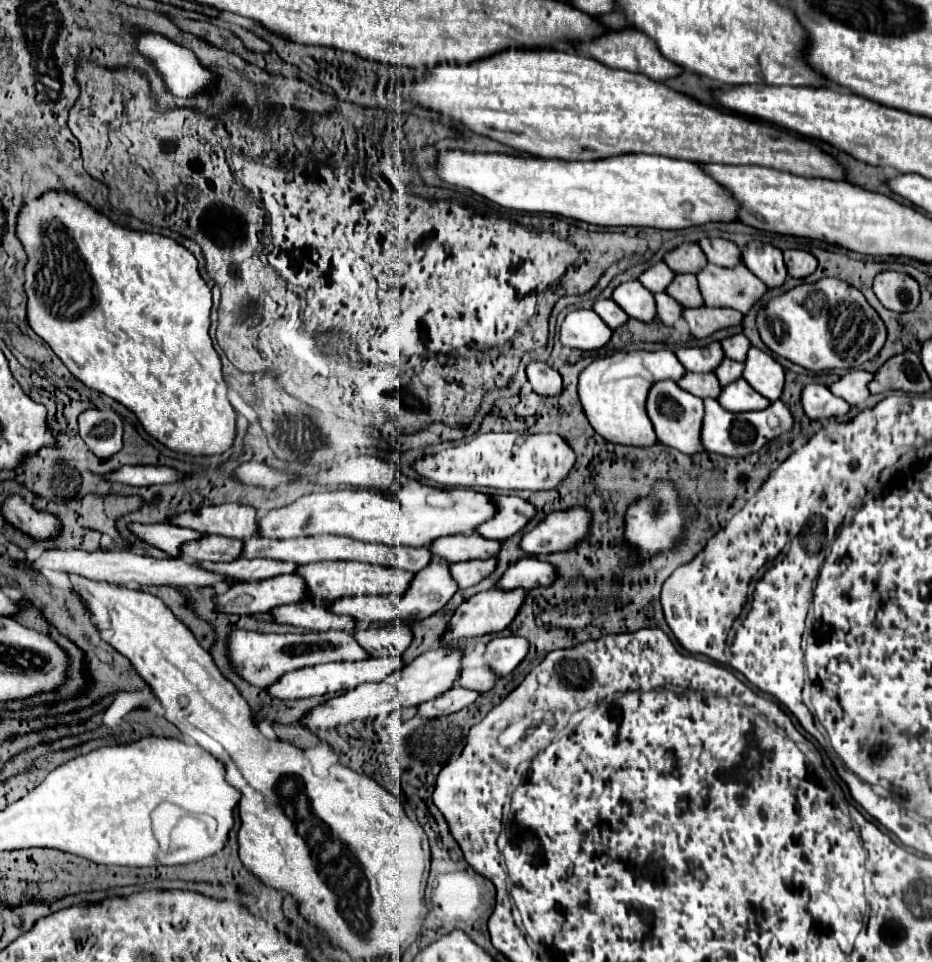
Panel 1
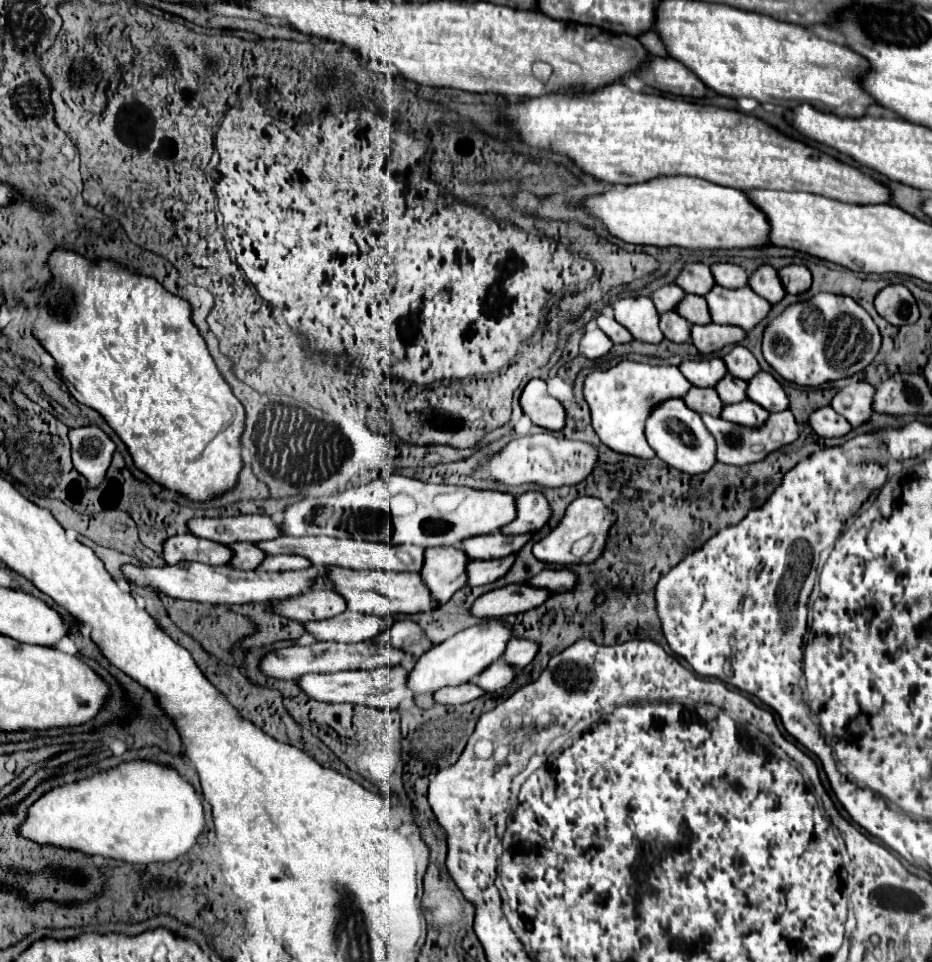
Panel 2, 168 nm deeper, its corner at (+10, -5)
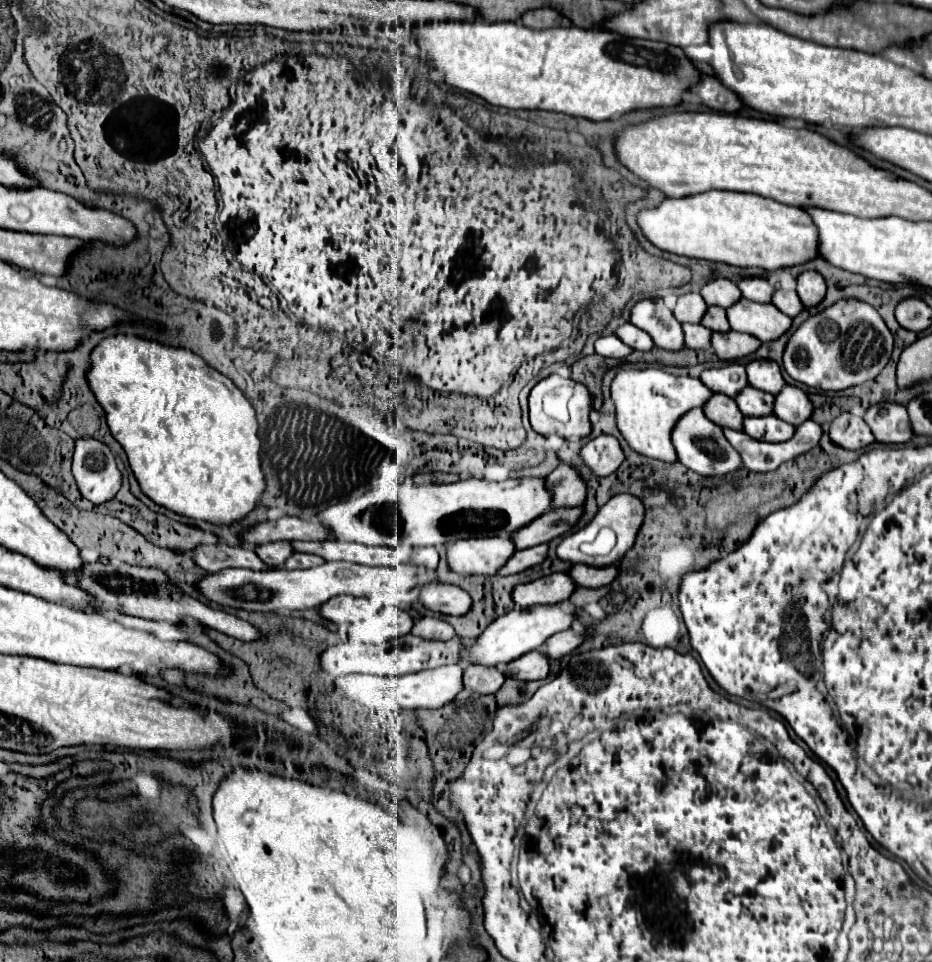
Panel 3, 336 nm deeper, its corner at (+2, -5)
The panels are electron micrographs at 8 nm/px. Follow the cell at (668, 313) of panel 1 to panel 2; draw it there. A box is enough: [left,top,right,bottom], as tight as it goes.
[660,310,690,342]

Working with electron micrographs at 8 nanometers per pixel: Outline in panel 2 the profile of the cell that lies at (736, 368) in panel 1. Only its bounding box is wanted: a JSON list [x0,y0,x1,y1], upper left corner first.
[716,374,746,404]

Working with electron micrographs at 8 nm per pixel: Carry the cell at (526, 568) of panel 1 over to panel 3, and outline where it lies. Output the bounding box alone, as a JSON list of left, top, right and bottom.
[568,564,620,588]

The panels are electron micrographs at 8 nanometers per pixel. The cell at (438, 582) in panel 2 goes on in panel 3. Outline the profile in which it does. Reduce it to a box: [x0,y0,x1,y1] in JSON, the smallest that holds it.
[448,536,516,574]

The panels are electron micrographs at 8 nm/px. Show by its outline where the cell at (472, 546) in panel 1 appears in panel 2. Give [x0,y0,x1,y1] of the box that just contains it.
[462,534,530,560]

